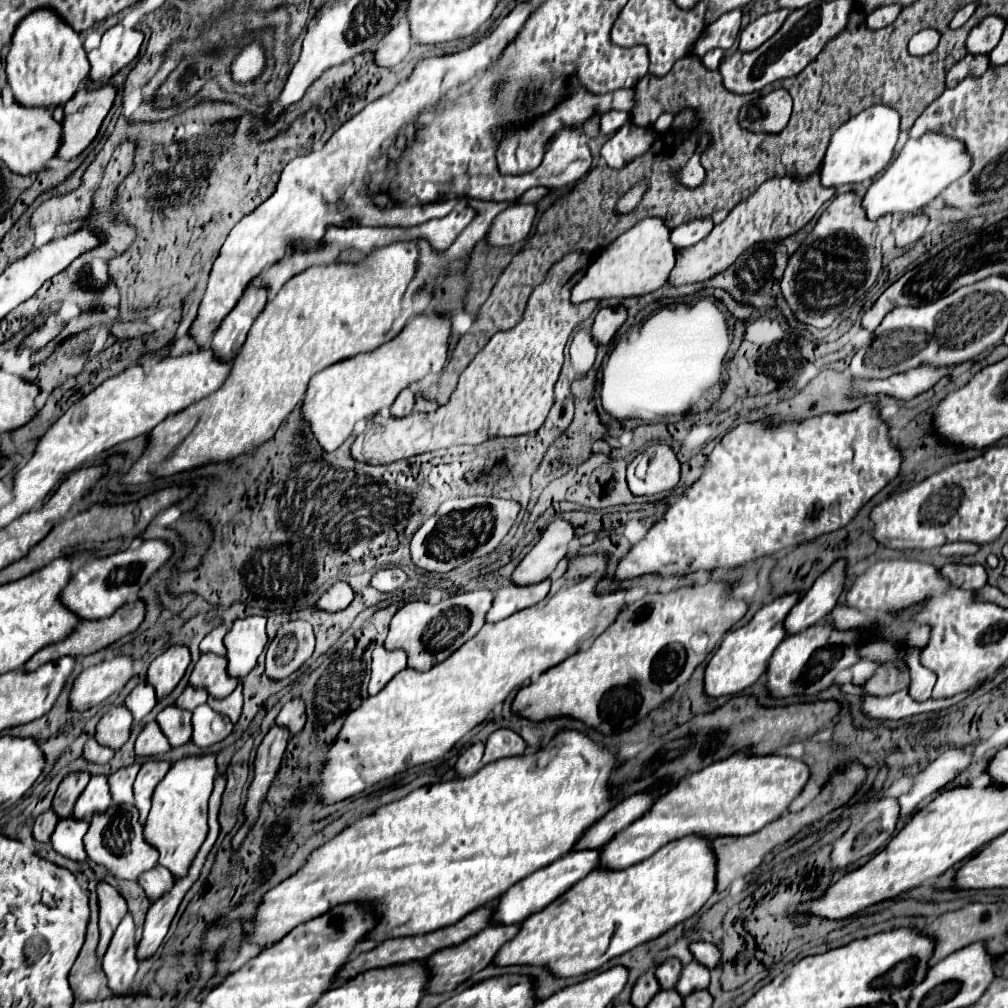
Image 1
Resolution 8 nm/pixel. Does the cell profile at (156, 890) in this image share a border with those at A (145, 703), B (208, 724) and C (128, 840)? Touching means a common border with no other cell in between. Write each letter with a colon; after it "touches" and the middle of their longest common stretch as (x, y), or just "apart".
A: apart
B: apart
C: touches (146, 871)

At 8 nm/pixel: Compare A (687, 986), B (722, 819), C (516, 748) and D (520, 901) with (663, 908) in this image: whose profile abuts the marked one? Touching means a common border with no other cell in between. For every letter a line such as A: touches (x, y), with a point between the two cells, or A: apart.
A: apart
B: touches (656, 851)
C: apart
D: touches (558, 896)

